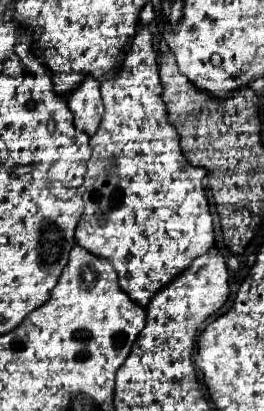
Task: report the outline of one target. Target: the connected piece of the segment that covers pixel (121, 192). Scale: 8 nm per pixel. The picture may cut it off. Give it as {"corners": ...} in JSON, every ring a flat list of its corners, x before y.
{"corners":[[142,28,130,52,124,58,122,70,102,82,104,116,98,132,90,138,92,158,84,176,84,214,76,228,76,244,98,258,108,258,118,274,118,286,142,308,148,306,156,290,170,284,178,274,188,270,192,262,214,246,212,214,204,190,204,168,188,164,180,150,180,136,168,122,168,112,162,102,162,84,158,78,158,54,152,48,152,34]]}

